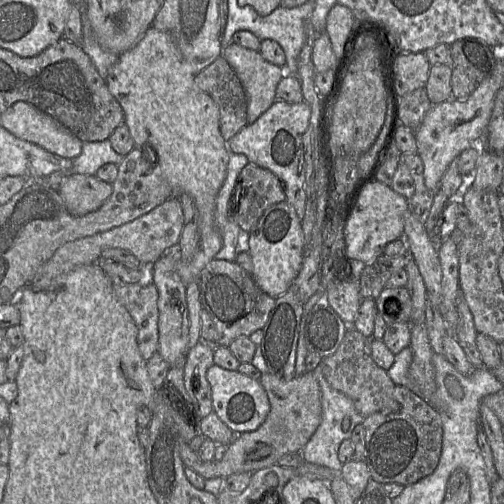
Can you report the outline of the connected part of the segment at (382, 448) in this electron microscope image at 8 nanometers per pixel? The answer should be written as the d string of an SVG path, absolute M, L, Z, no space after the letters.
M395 386L393 398L400 404L397 412L378 411L365 417L366 465L371 478L381 484L414 484L429 476L438 466L442 452L442 421L439 412L404 386Z

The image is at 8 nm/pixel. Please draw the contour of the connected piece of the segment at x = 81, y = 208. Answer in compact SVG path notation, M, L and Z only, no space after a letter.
M86 174L68 176L58 190L67 210L74 216L83 216L99 209L112 191L112 184Z

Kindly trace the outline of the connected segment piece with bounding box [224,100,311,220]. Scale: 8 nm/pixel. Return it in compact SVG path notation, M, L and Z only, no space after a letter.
M275 100L254 123L247 124L230 140L225 141L228 152L244 154L249 163L270 170L282 182L286 202L302 220L306 207L305 192L305 148L303 137L309 126L311 108L305 102L288 103Z

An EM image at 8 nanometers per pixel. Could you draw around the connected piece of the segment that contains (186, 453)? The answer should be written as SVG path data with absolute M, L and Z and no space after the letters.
M305 371L290 380L282 379L270 372L262 373L259 381L265 389L270 410L264 422L254 431L236 434L220 461L203 461L189 447L189 442L199 433L199 424L193 420L181 419L178 410L174 409L173 419L183 443L180 457L186 467L190 467L204 479L227 478L239 472L254 472L274 465L285 454L301 453L304 445L320 425L322 418L321 392L312 371Z

